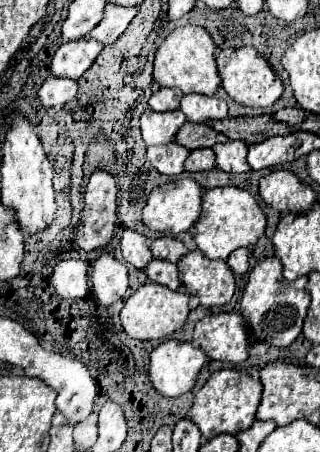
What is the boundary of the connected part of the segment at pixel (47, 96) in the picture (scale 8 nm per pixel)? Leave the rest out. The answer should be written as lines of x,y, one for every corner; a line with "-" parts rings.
48,77
40,91
38,91
38,99
42,103
42,107
56,107
56,105
66,105
68,101
72,101
76,97
76,81
72,79
60,79
60,77

